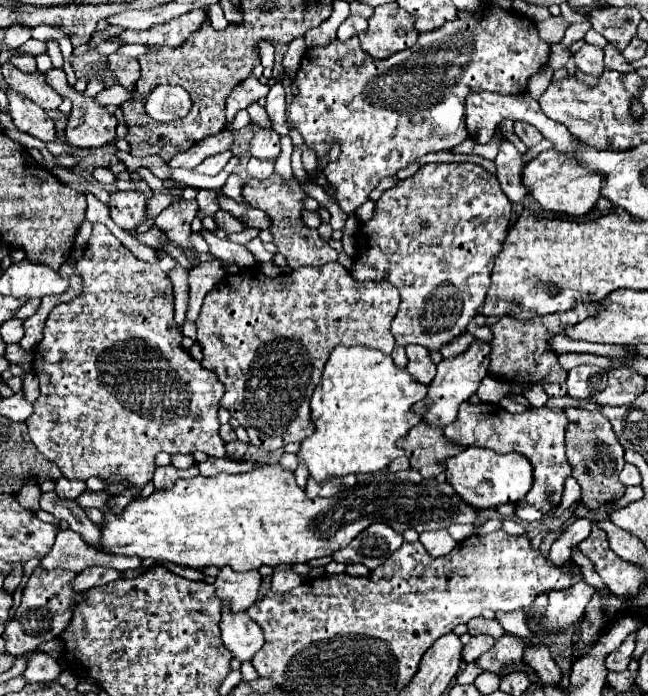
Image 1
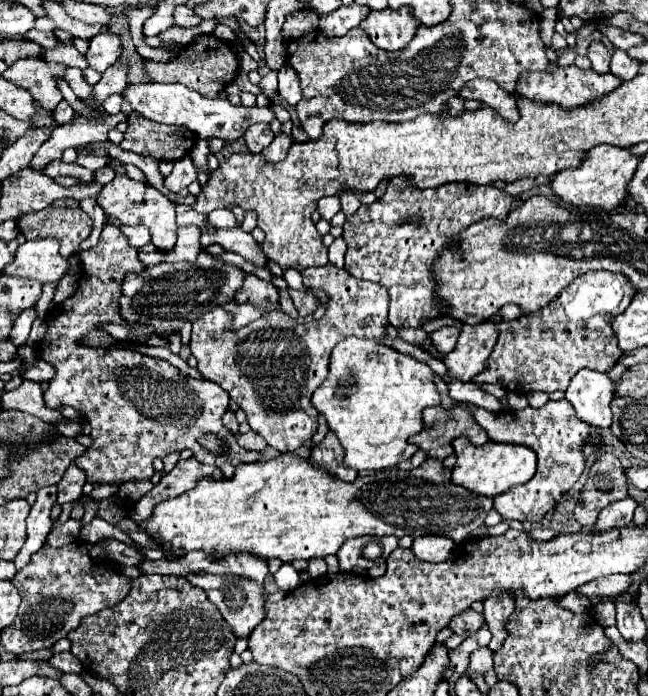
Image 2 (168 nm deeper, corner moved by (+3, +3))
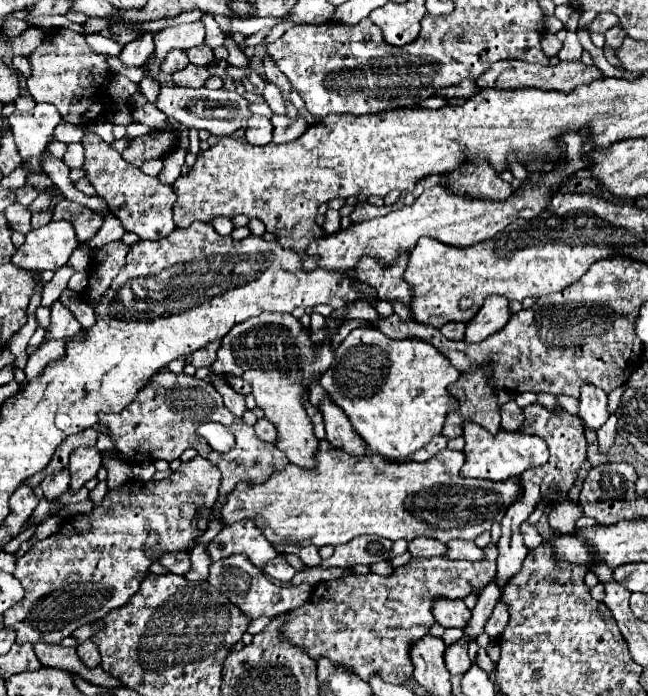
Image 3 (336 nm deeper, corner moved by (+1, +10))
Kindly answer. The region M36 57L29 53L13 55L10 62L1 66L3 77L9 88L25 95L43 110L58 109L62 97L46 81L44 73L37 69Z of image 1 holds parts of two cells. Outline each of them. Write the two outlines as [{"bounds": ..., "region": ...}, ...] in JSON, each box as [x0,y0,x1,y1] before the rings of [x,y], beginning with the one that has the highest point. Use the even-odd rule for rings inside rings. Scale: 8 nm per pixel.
[{"bounds":[11,53,38,73],"region":[[[21,53],[20,55],[13,55],[11,57],[11,66],[17,67],[19,71],[31,73],[38,71],[34,55],[29,53]]]},{"bounds":[1,62,61,110],"region":[[[11,62],[1,66],[1,71],[9,88],[25,95],[43,110],[55,110],[61,105],[61,95],[53,89],[50,82],[46,81],[44,73],[39,71],[31,73],[19,71],[17,67],[11,66]]]}]

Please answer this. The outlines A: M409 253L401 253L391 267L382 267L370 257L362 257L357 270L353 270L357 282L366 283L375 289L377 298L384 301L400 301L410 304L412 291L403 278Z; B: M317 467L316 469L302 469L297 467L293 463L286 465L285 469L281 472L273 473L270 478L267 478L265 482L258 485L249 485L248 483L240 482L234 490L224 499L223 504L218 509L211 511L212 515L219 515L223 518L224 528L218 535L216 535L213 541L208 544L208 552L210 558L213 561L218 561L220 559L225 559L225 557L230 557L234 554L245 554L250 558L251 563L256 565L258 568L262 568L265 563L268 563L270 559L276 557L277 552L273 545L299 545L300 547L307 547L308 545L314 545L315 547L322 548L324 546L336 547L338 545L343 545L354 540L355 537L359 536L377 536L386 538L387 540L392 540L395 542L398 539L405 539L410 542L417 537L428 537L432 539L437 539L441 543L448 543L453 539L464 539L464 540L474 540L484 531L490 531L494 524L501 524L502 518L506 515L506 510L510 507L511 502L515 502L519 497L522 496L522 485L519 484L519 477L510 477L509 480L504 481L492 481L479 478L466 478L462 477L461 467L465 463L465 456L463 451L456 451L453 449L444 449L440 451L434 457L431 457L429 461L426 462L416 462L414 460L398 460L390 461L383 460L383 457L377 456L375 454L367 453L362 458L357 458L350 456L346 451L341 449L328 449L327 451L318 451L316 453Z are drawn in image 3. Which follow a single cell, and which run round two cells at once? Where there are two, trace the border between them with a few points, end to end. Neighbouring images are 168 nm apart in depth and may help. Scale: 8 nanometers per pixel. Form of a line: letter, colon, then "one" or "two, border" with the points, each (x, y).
A: one
B: two, border (225, 525), (245, 517), (250, 518), (272, 545)

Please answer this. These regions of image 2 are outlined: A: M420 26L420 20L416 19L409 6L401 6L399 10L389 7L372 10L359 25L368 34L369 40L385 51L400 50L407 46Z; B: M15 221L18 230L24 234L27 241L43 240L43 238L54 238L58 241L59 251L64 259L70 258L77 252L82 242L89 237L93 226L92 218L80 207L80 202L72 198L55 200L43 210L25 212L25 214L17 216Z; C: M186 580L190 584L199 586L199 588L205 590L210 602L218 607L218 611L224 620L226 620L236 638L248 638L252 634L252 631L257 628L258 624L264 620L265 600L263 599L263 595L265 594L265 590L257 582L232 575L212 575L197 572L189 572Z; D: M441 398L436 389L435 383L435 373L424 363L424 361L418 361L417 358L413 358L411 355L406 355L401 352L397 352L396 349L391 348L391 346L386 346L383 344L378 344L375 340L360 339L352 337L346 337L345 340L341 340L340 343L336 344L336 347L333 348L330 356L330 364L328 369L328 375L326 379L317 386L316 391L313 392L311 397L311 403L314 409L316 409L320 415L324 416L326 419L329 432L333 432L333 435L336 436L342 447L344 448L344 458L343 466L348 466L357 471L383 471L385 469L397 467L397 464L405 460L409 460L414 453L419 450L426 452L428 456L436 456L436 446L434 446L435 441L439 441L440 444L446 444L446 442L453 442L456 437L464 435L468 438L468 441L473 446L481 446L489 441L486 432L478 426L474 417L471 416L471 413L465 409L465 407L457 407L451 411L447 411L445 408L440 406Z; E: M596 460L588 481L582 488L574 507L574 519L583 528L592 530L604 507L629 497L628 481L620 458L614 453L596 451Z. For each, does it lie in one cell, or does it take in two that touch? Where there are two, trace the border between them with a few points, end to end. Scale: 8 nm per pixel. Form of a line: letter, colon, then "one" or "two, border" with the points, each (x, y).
A: one
B: one
C: one
D: two, border (439, 405), (427, 406), (421, 412), (422, 427), (407, 440), (418, 448)
E: one

